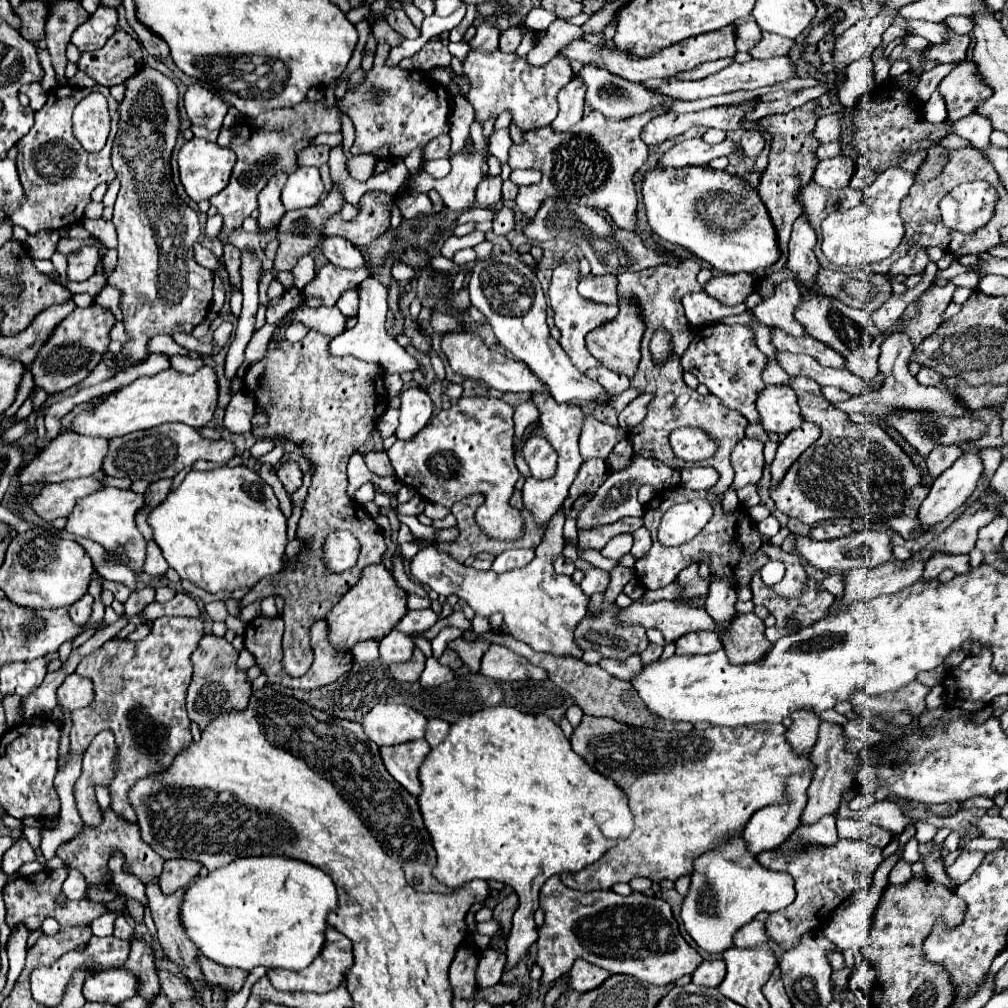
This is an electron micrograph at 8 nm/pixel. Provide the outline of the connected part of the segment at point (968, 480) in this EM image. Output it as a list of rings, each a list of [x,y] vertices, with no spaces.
[[[960,455],[960,459],[934,481],[928,497],[922,501],[918,513],[920,525],[930,529],[966,503],[982,477],[982,471],[984,465],[980,455]]]

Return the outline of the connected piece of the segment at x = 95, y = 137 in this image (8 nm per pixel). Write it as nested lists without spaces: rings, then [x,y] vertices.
[[[92,92],[76,105],[72,119],[72,133],[84,147],[84,151],[100,151],[110,133],[107,99],[98,92]]]

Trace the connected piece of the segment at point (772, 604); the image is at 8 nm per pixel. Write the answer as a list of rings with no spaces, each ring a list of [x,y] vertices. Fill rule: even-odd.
[[[813,566],[806,567],[806,573],[808,576],[808,584],[806,589],[803,590],[803,593],[798,598],[790,597],[778,597],[772,589],[768,589],[760,577],[754,577],[752,579],[752,593],[754,593],[754,603],[756,605],[764,605],[774,617],[776,617],[776,631],[784,637],[784,635],[792,635],[796,631],[800,631],[802,627],[808,627],[812,623],[816,623],[816,619],[822,619],[824,613],[828,611],[828,605],[834,601],[834,595],[830,595],[828,591],[818,591],[816,589],[816,583],[819,583],[822,579],[826,578],[829,574],[825,573],[819,569],[814,568]]]

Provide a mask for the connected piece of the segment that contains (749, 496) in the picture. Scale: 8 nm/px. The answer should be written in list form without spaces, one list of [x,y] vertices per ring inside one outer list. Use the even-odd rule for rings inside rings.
[[[744,485],[742,489],[738,489],[738,499],[744,507],[752,507],[760,503],[760,495],[758,495],[758,485]]]

